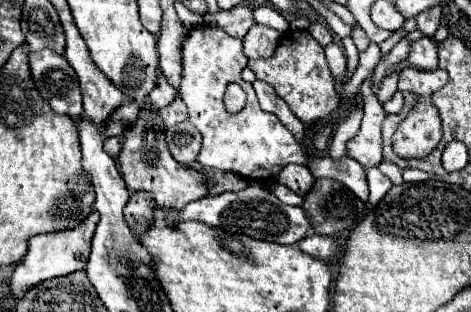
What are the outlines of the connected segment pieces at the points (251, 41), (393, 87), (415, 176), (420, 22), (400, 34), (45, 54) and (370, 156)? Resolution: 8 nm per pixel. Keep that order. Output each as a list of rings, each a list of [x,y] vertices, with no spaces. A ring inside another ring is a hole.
[[[255,24],[243,38],[243,52],[247,58],[269,58],[279,44],[279,32]]]
[[[399,72],[391,74],[389,78],[385,78],[385,82],[383,82],[381,90],[379,90],[379,100],[381,100],[381,102],[391,100],[391,96],[397,92],[397,78],[399,78]]]
[[[409,168],[409,170],[403,170],[403,180],[405,182],[425,182],[429,178],[437,178],[433,174],[427,174],[427,172],[421,172],[421,170],[415,170],[415,168]]]
[[[437,5],[429,8],[429,12],[421,12],[421,16],[417,16],[417,28],[427,37],[432,37],[440,25],[442,8]]]
[[[403,28],[395,30],[395,32],[393,32],[393,34],[391,34],[391,36],[385,40],[385,42],[381,42],[381,44],[379,44],[381,54],[383,54],[383,56],[385,56],[385,54],[389,54],[389,50],[391,50],[391,48],[393,48],[393,46],[395,46],[395,44],[401,40],[401,38],[405,38],[407,34],[409,34],[409,32],[407,32],[407,30],[403,30]]]
[[[49,48],[29,52],[29,70],[37,90],[57,114],[67,114],[73,120],[83,114],[77,76],[63,56]]]
[[[373,72],[361,84],[365,114],[363,114],[363,122],[361,122],[357,136],[349,140],[349,148],[347,148],[347,156],[357,160],[363,168],[379,166],[379,162],[383,160],[381,158],[381,150],[383,150],[381,122],[385,118],[385,110],[371,92],[371,80],[373,80]]]

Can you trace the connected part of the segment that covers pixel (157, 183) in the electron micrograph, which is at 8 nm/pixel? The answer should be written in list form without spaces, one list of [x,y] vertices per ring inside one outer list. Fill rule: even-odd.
[[[141,104],[141,116],[137,116],[133,124],[129,124],[119,152],[119,170],[131,192],[145,190],[153,196],[153,202],[163,208],[181,210],[187,202],[207,196],[203,176],[173,160],[165,142],[163,120],[159,116],[159,110],[153,108],[153,104]]]

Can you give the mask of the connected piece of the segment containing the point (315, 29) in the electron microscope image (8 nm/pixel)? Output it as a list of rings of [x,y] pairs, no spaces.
[[[313,22],[313,24],[309,26],[309,34],[323,47],[333,41],[331,31],[325,25],[321,24],[321,22]]]

